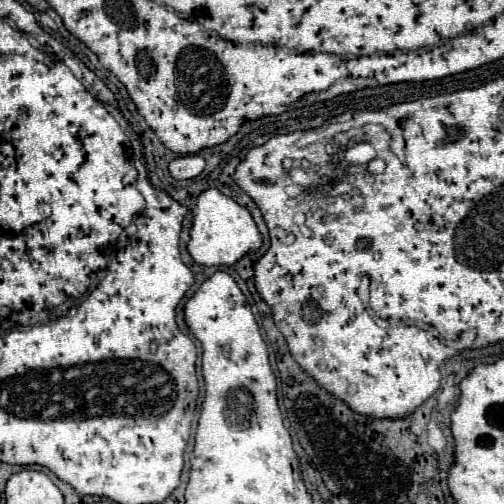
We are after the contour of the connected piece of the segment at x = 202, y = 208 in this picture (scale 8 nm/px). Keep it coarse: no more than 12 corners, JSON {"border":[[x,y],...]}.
{"border":[[216,188],[198,196],[194,262],[234,266],[258,250],[252,214]]}

